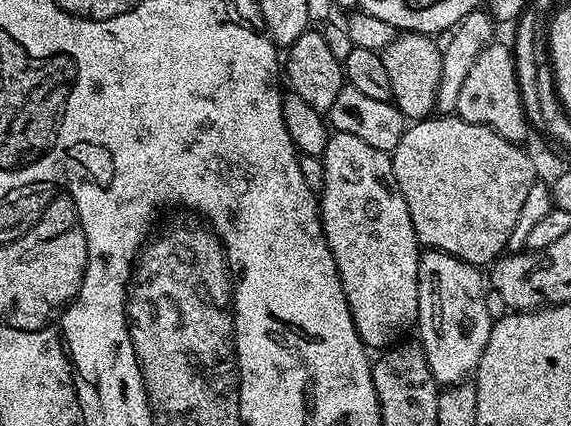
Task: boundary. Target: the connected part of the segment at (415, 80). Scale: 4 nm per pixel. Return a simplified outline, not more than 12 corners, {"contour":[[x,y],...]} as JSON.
{"contour":[[403,32],[382,50],[408,121],[435,112],[440,45]]}

